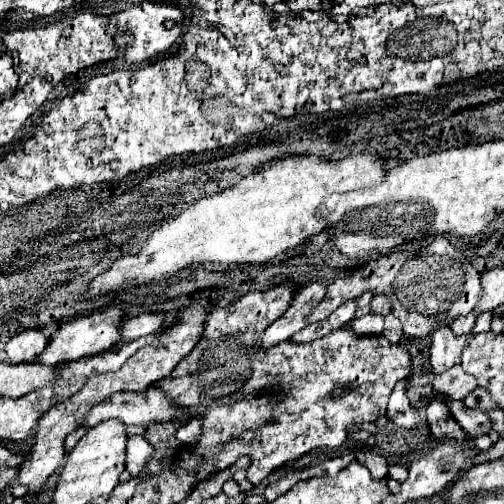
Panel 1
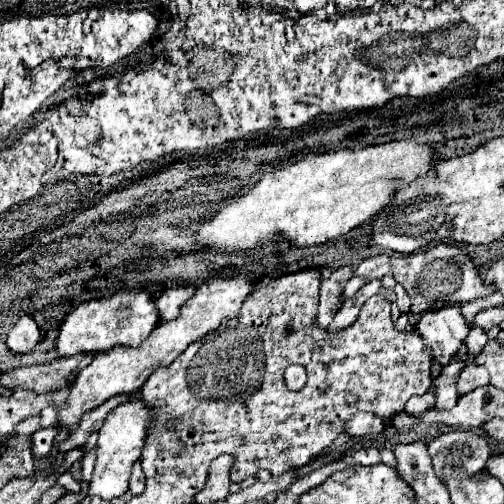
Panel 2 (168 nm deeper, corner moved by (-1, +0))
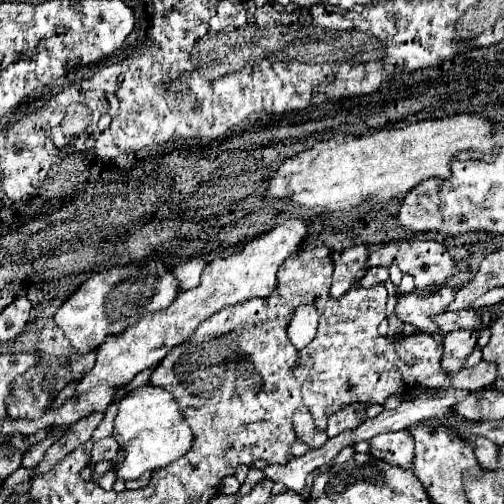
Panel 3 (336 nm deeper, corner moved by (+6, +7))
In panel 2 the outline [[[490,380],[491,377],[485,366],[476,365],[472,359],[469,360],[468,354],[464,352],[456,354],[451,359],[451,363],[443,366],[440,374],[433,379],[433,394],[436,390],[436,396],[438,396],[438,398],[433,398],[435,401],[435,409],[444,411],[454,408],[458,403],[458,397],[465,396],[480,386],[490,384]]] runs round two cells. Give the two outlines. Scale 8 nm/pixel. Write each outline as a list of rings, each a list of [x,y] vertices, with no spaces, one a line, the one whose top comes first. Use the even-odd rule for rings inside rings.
[[[464,352],[456,354],[451,359],[451,363],[443,366],[440,374],[433,379],[433,394],[436,390],[436,396],[438,396],[438,398],[433,398],[436,410],[449,410],[458,403],[457,383],[468,360],[468,354]]]
[[[472,359],[468,360],[464,370],[460,373],[457,383],[457,394],[465,396],[480,386],[490,384],[491,377],[485,366],[476,365]]]

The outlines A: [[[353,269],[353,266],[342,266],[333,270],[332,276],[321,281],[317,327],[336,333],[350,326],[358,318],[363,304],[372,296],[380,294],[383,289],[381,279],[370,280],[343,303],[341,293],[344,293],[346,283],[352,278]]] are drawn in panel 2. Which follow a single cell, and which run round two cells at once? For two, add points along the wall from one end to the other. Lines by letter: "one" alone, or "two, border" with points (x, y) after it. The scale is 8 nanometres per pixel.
A: two, border (343, 303), (335, 315), (327, 327)

